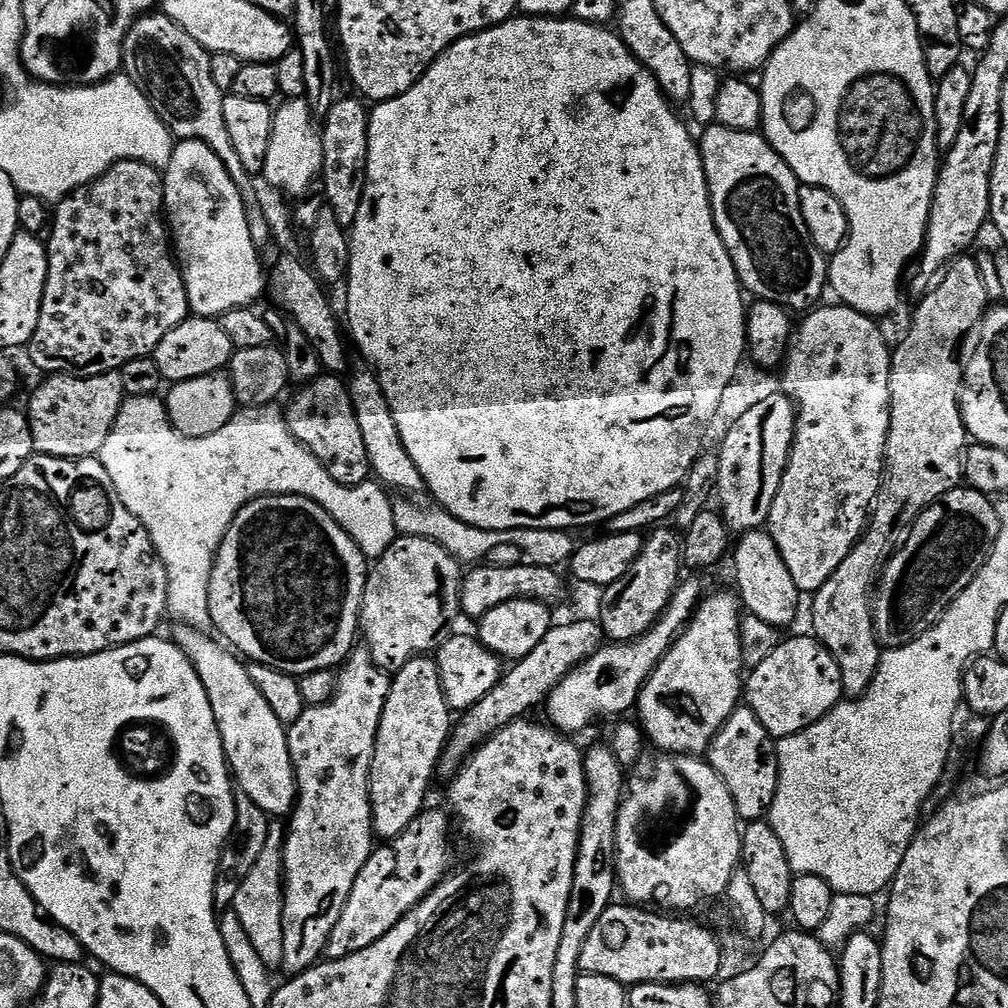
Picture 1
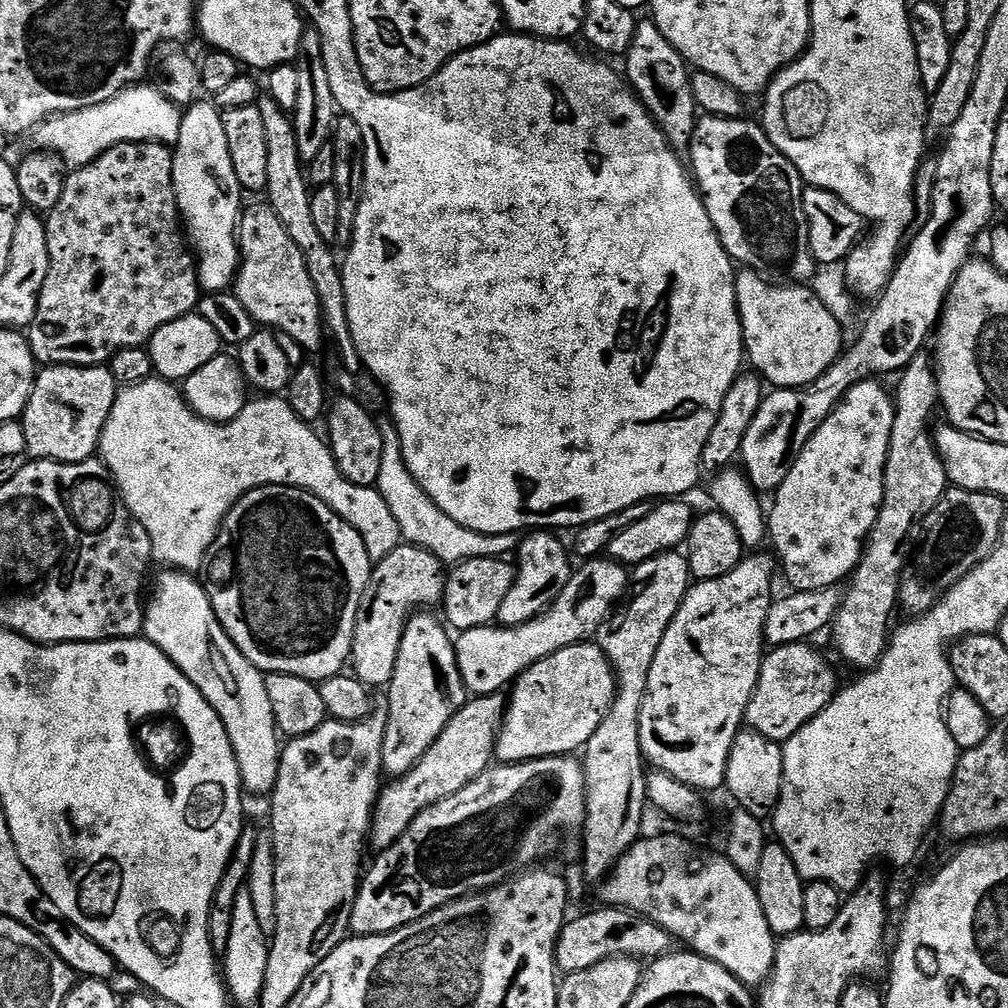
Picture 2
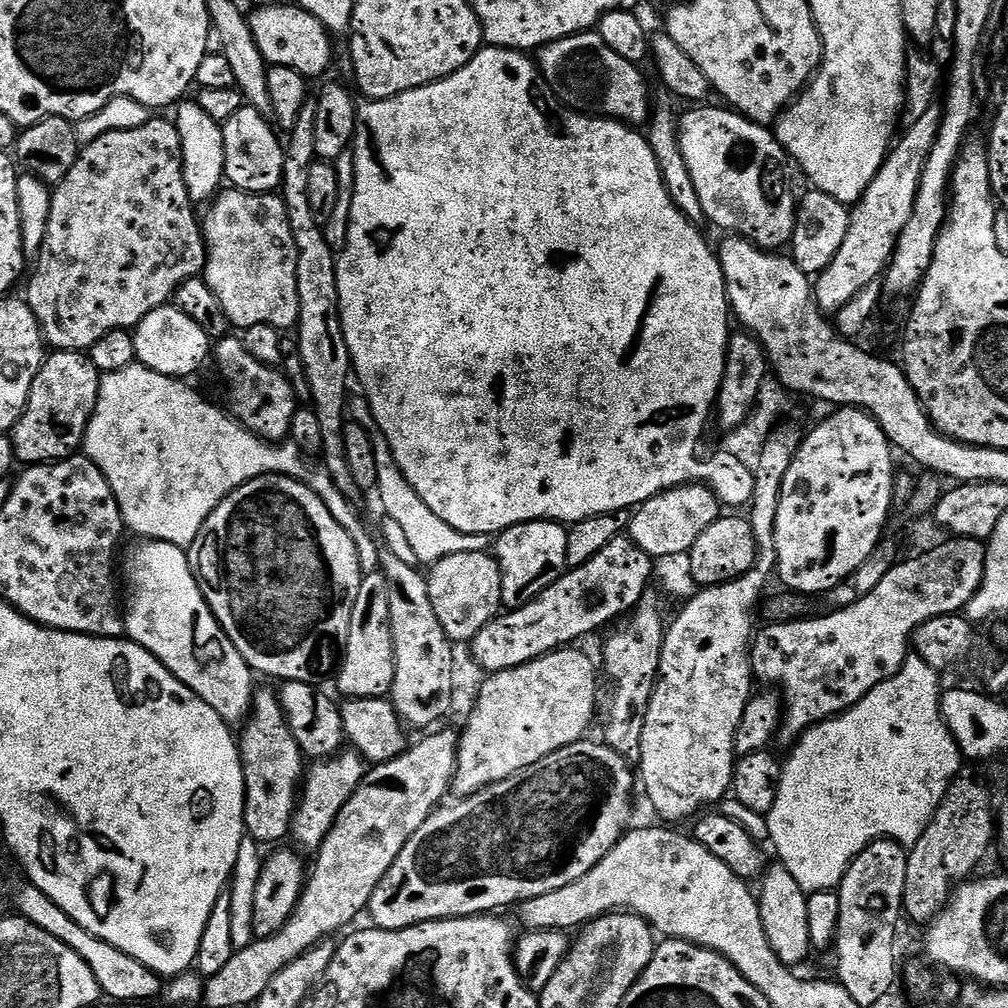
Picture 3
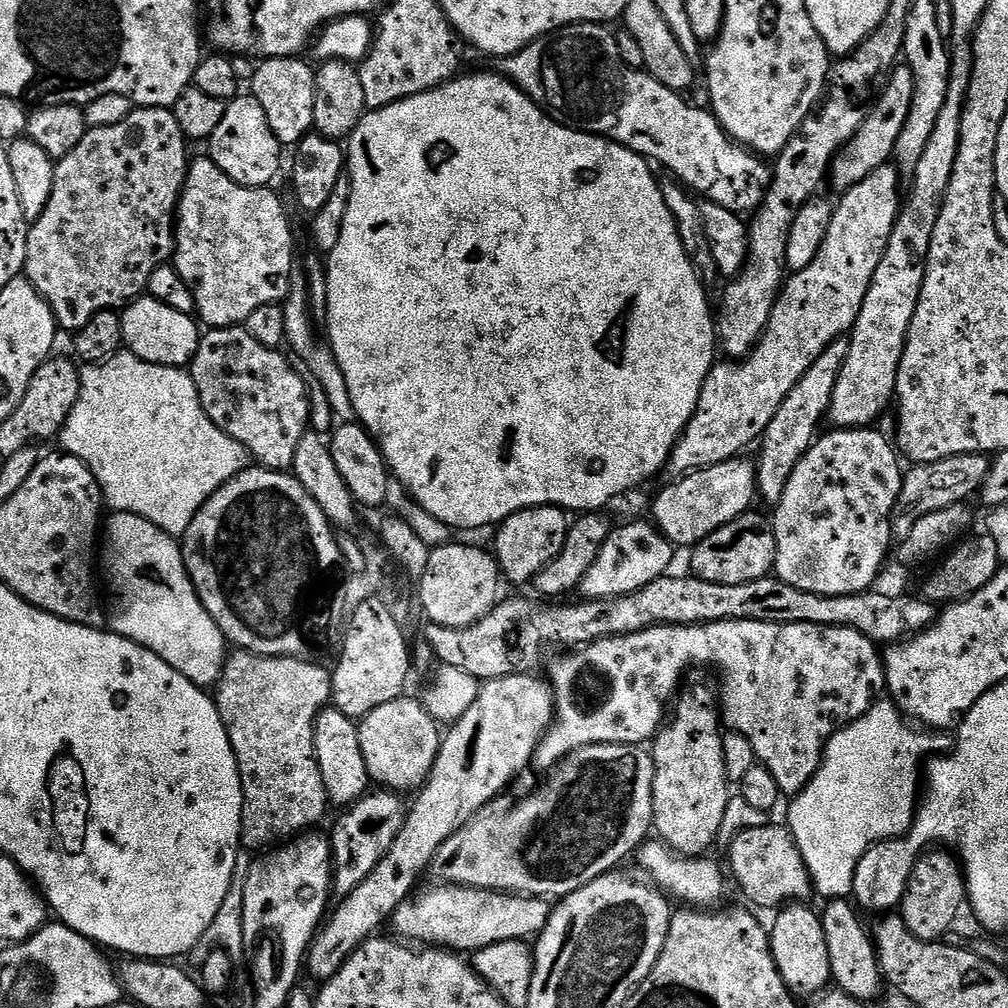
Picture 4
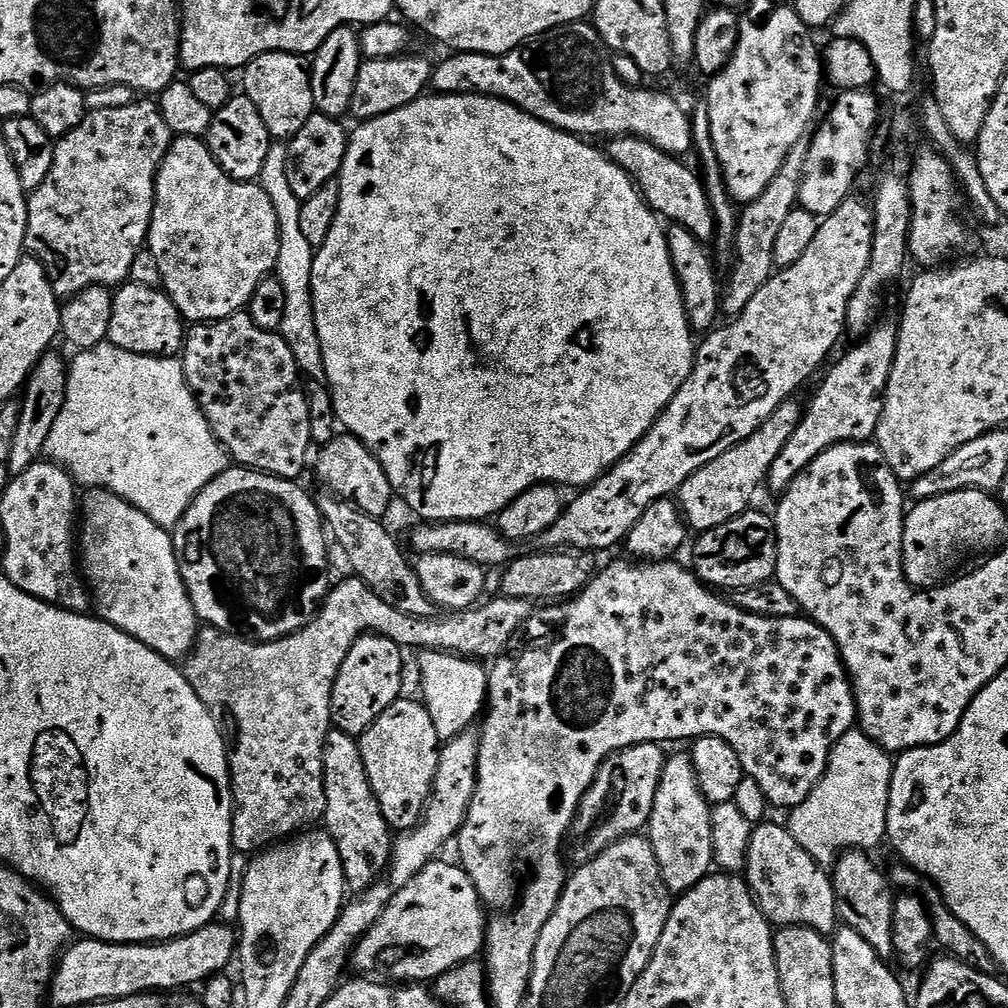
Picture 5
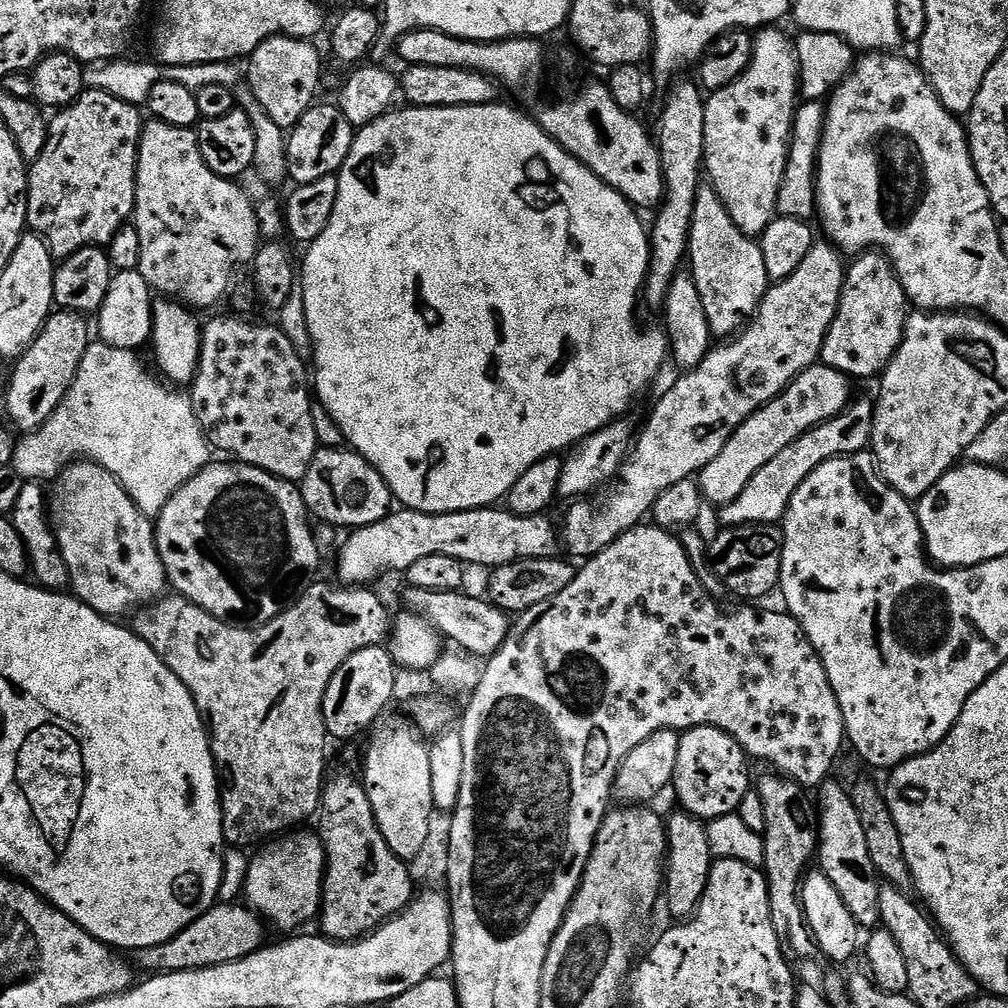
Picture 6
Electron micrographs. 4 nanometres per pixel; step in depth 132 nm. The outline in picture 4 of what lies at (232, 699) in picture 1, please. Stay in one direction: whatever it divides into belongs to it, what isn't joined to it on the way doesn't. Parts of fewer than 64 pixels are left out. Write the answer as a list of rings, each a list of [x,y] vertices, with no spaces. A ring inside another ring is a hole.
[[[112,512],[109,517],[109,520],[107,517],[102,524],[102,556],[104,552],[104,568],[108,571],[108,588],[112,591],[112,596],[116,600],[110,601],[109,604],[107,601],[107,627],[120,636],[125,636],[128,640],[133,640],[136,644],[141,644],[146,650],[150,650],[158,658],[162,658],[162,662],[169,664],[175,672],[182,674],[190,683],[196,684],[205,690],[211,689],[216,681],[220,679],[220,675],[224,669],[226,659],[224,644],[226,645],[226,637],[222,629],[214,622],[214,618],[210,618],[210,614],[204,608],[204,603],[198,598],[196,587],[192,585],[192,579],[184,565],[184,554],[181,545],[177,543],[173,537],[167,536],[158,526],[154,526],[154,522],[146,522],[146,518],[142,518],[138,514]]]

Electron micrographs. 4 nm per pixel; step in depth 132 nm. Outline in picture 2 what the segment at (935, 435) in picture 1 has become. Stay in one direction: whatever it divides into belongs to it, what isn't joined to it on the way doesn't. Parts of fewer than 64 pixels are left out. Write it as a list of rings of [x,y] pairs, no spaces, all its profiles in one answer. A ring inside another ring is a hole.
[[[924,354],[915,356],[899,373],[900,385],[896,392],[894,388],[896,417],[886,458],[882,506],[864,545],[860,564],[850,577],[848,592],[846,588],[836,619],[830,625],[832,640],[841,658],[859,670],[875,668],[884,656],[890,639],[888,623],[892,620],[892,611],[898,608],[900,576],[910,555],[908,539],[911,536],[913,539],[918,525],[932,513],[950,488],[944,464],[936,453],[932,429],[932,415],[938,412],[940,391],[936,385],[933,361],[926,357]]]

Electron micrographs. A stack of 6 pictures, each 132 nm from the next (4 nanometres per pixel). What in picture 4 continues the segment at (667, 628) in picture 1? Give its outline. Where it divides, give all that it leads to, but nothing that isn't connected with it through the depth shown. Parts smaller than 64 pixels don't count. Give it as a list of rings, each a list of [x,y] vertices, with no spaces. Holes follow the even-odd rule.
[[[517,674],[514,676],[507,676],[506,678],[487,681],[487,683],[481,687],[478,698],[474,702],[474,706],[470,706],[470,710],[466,710],[466,714],[462,714],[462,718],[457,720],[455,724],[447,729],[446,735],[440,741],[440,752],[437,754],[436,761],[433,762],[432,772],[429,774],[427,780],[425,780],[423,787],[415,793],[415,796],[417,795],[416,801],[414,801],[413,804],[410,804],[410,807],[407,809],[402,830],[398,834],[398,838],[394,838],[394,846],[390,846],[390,850],[384,855],[382,862],[378,862],[378,866],[374,866],[372,873],[369,874],[369,876],[367,876],[350,895],[343,897],[343,899],[339,901],[340,905],[337,906],[336,913],[333,914],[332,912],[331,915],[327,917],[323,927],[316,932],[315,939],[312,941],[311,947],[307,951],[306,972],[309,972],[317,982],[323,982],[330,979],[331,976],[348,961],[350,954],[358,945],[364,943],[364,941],[369,939],[373,934],[381,931],[380,923],[382,923],[383,920],[385,923],[385,921],[391,917],[392,913],[396,911],[397,906],[399,906],[403,900],[408,899],[413,893],[414,888],[412,888],[412,886],[415,884],[416,879],[419,878],[423,870],[425,872],[429,867],[434,854],[439,850],[442,842],[444,842],[446,838],[454,835],[461,824],[465,824],[478,810],[482,810],[487,804],[490,804],[493,800],[497,799],[497,797],[503,793],[500,791],[515,778],[516,774],[523,768],[524,763],[526,763],[527,760],[529,763],[536,745],[540,743],[540,737],[548,731],[548,727],[552,724],[554,719],[554,700],[550,695],[549,685],[545,683],[545,681],[543,684],[542,681],[535,680],[534,677],[535,675],[532,674]]]

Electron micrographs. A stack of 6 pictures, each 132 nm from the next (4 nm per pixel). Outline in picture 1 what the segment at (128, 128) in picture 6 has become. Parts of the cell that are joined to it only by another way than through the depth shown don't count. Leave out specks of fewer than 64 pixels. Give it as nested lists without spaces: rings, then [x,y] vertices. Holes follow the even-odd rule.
[[[123,160],[106,174],[102,174],[94,182],[74,190],[55,205],[54,215],[50,220],[50,231],[46,236],[48,249],[48,277],[46,278],[46,290],[42,298],[42,314],[38,318],[38,330],[34,330],[34,338],[27,345],[26,353],[32,359],[36,368],[41,368],[44,374],[58,376],[97,376],[107,372],[119,372],[126,362],[134,362],[134,358],[152,356],[156,351],[158,342],[174,330],[183,320],[189,319],[190,309],[188,295],[184,285],[184,276],[180,273],[179,263],[174,255],[174,249],[170,243],[170,233],[164,217],[164,178],[161,169],[150,166],[145,160]]]

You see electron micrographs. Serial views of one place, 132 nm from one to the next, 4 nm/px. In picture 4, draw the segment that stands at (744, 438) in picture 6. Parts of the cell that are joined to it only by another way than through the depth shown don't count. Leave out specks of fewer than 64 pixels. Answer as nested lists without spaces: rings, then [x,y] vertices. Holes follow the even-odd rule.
[[[733,458],[681,475],[657,494],[656,501],[652,504],[651,519],[672,545],[694,546],[705,540],[714,530],[743,516],[753,507],[752,499],[755,501],[758,496],[756,465],[751,459],[744,459]]]

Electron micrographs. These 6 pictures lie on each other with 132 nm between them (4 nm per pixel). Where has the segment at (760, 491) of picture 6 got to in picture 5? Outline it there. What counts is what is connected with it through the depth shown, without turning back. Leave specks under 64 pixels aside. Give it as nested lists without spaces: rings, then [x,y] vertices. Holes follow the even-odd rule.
[[[895,323],[877,324],[867,336],[857,343],[860,344],[857,348],[850,349],[832,369],[829,367],[823,373],[824,381],[821,382],[820,389],[813,394],[812,401],[807,401],[804,417],[798,422],[798,430],[790,434],[790,442],[786,442],[782,454],[778,454],[778,458],[774,458],[774,466],[770,466],[766,481],[767,487],[772,487],[776,494],[783,494],[794,482],[794,478],[798,478],[798,474],[802,474],[802,470],[806,470],[806,466],[810,466],[810,462],[814,462],[814,458],[818,458],[826,450],[839,444],[863,444],[875,437],[876,427],[884,409],[884,391],[890,382],[890,370],[896,353],[897,331]]]

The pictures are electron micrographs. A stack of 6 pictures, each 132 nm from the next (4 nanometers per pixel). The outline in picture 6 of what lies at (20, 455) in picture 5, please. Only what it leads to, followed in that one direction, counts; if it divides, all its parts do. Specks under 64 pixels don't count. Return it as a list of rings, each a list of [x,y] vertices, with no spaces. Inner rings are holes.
[[[53,311],[31,346],[15,361],[13,368],[16,369],[8,384],[8,416],[12,419],[11,427],[17,433],[33,432],[41,428],[76,381],[78,366],[90,343],[90,324],[84,320],[87,319],[79,312]]]

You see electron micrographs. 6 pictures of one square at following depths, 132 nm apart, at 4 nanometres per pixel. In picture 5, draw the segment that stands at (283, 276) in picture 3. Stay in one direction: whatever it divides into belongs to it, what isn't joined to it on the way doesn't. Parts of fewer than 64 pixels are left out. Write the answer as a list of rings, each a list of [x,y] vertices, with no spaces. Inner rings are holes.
[[[176,136],[173,139],[170,150],[162,162],[162,166],[156,175],[156,197],[154,198],[154,214],[148,231],[147,251],[154,254],[154,262],[158,262],[158,274],[163,292],[172,299],[174,306],[179,310],[185,321],[192,324],[202,324],[214,320],[221,320],[232,316],[236,312],[247,309],[254,290],[258,290],[258,282],[269,279],[270,274],[275,273],[278,262],[278,214],[274,214],[274,202],[270,202],[270,194],[260,188],[259,183],[235,180],[226,175],[222,166],[212,157],[212,151],[207,143],[199,136]]]

